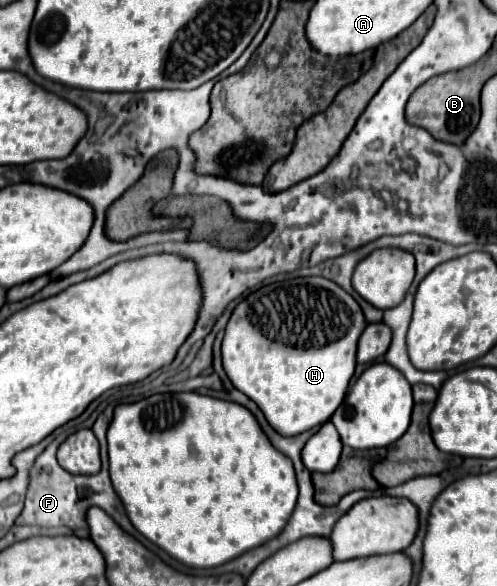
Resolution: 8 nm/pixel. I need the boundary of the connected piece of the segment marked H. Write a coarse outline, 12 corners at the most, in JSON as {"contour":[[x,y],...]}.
{"contour":[[324,277],[232,311],[224,371],[282,435],[326,423],[360,305]]}

